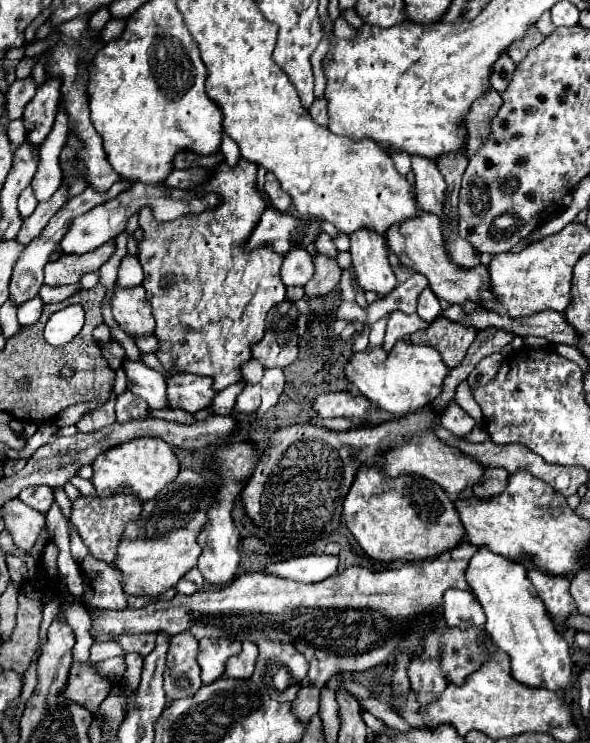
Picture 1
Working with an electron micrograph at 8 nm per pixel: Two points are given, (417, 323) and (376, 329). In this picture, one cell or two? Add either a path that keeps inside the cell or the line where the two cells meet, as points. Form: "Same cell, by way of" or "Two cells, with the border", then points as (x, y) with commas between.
Two cells, with the border (381, 346), (385, 337), (387, 316)

